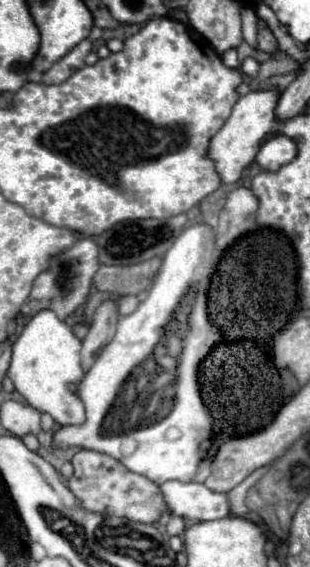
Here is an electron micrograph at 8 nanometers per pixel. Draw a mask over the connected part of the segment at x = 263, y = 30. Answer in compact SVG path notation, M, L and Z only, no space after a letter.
M258 22L258 50L262 52L274 52L278 48L274 34L264 26L264 22Z

